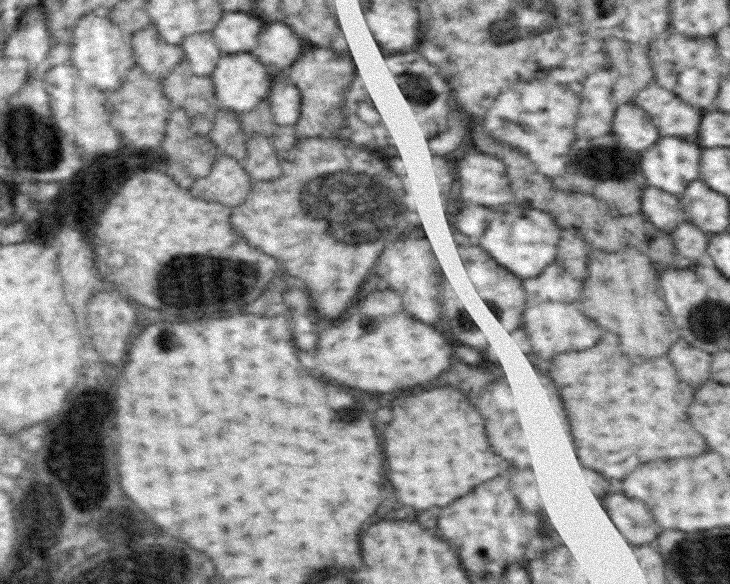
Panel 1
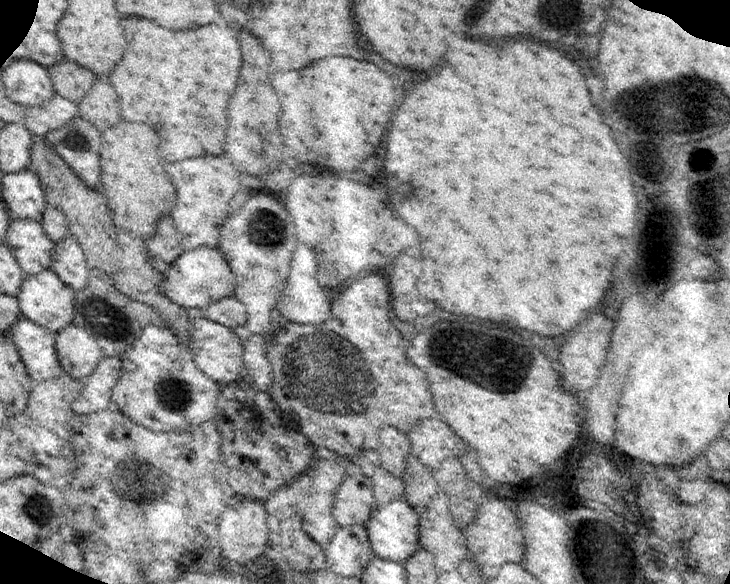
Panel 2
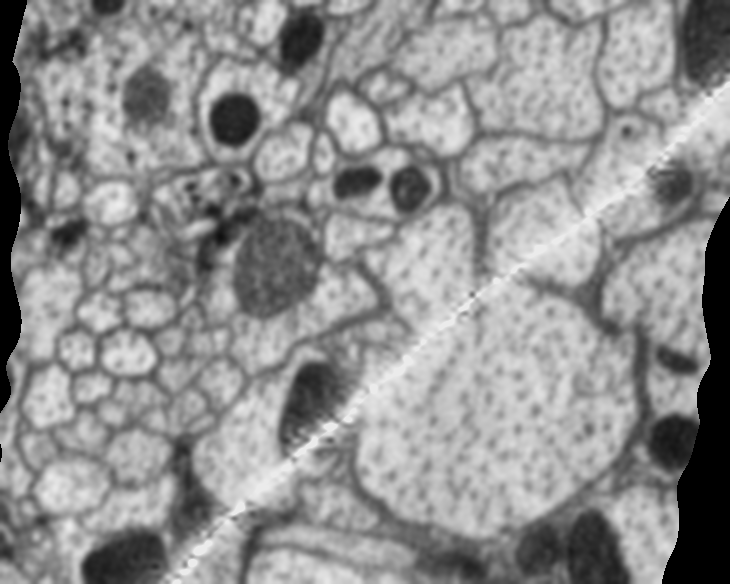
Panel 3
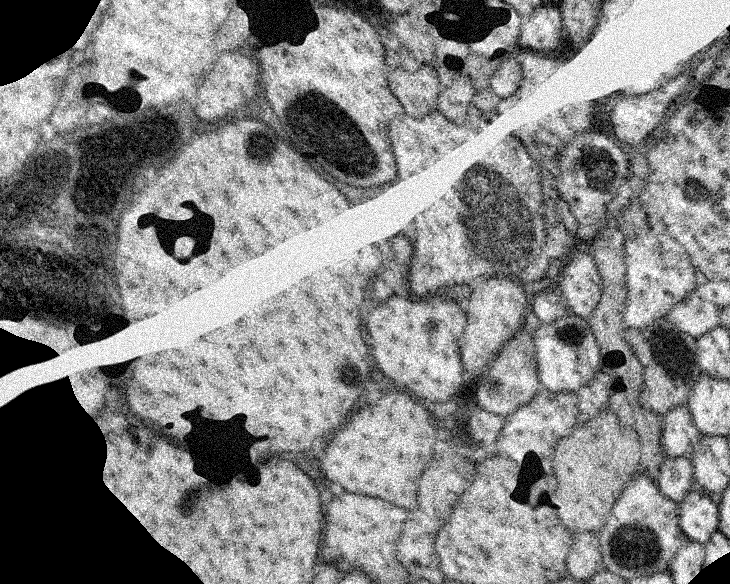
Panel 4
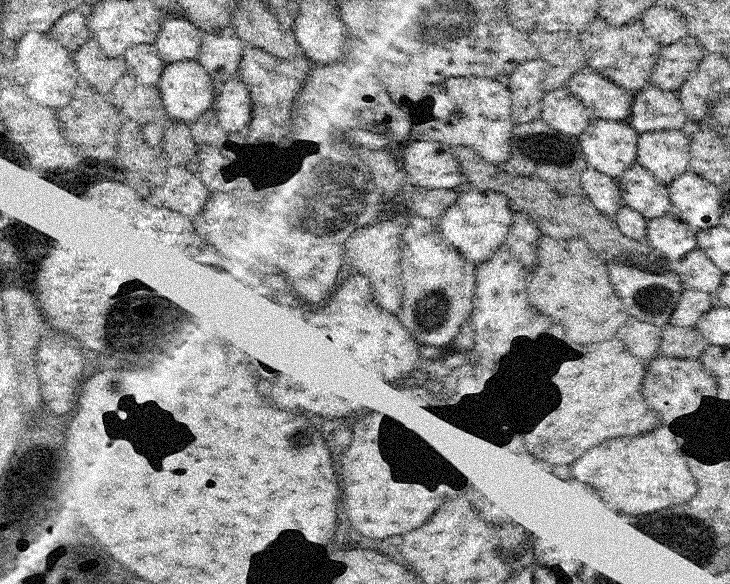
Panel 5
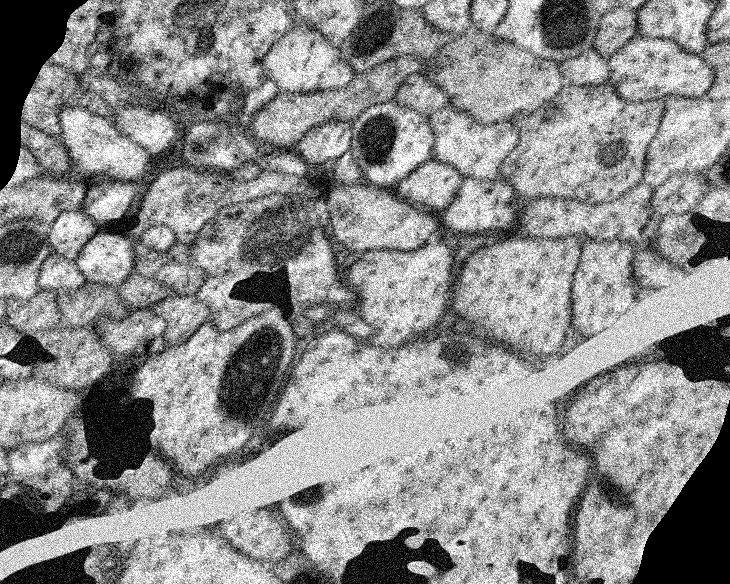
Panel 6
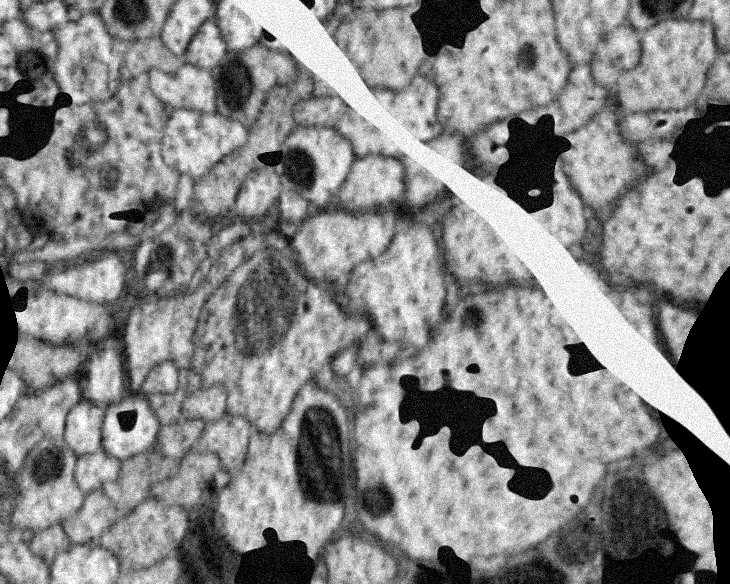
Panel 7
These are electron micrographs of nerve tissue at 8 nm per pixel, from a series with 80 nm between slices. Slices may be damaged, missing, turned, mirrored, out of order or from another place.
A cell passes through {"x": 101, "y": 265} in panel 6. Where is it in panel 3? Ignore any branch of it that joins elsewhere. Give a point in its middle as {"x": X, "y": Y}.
{"x": 125, "y": 352}

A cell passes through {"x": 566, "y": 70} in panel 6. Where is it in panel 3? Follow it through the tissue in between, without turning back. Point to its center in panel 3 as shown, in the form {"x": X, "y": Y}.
{"x": 511, "y": 8}

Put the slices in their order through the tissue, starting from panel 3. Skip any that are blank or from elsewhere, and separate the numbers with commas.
3, 2, 5, 1, 4, 7, 6

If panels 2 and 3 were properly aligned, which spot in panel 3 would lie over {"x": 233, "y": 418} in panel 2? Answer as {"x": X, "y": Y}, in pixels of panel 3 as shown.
{"x": 218, "y": 183}

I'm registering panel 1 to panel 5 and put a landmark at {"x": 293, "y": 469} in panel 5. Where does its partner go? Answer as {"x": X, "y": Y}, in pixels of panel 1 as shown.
{"x": 341, "y": 440}

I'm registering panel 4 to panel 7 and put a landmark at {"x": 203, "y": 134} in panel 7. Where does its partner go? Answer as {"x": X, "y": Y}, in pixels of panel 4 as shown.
{"x": 655, "y": 284}

